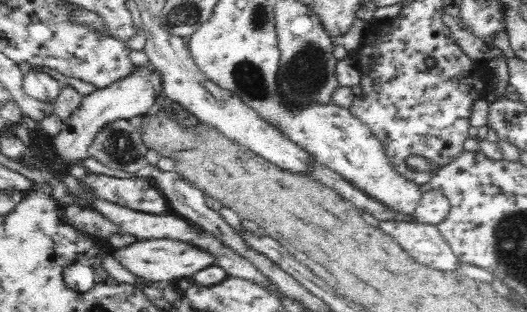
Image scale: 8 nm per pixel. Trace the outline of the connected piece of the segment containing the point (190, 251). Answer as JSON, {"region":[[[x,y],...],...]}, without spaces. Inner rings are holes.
{"region":[[[169,238],[138,240],[137,243],[123,249],[110,247],[109,251],[111,251],[115,260],[119,261],[123,268],[133,275],[162,285],[165,283],[174,284],[181,278],[191,279],[199,270],[215,265],[215,257],[205,249]]]}

